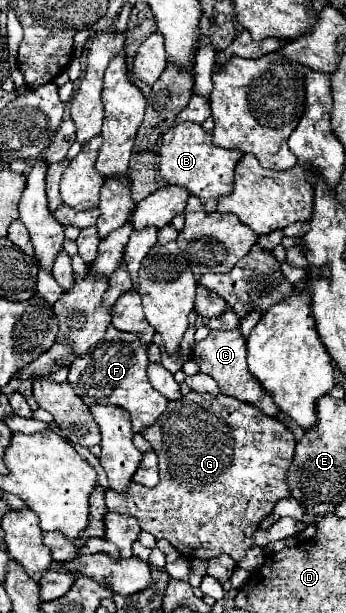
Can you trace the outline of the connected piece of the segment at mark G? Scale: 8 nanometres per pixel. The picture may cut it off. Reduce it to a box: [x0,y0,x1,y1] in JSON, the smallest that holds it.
[106,392,296,562]

